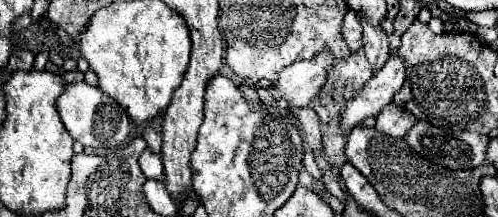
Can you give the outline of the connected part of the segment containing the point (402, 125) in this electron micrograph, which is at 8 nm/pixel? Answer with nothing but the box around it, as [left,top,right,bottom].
[375,104,415,138]

